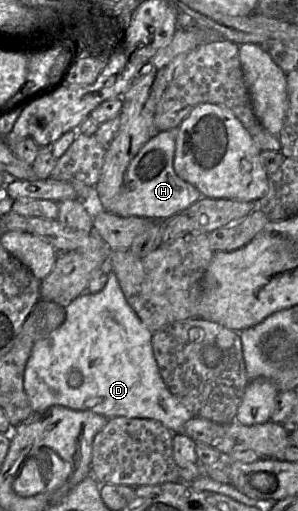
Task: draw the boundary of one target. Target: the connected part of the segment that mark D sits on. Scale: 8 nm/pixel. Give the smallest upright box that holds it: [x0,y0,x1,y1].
[24,271,194,434]

